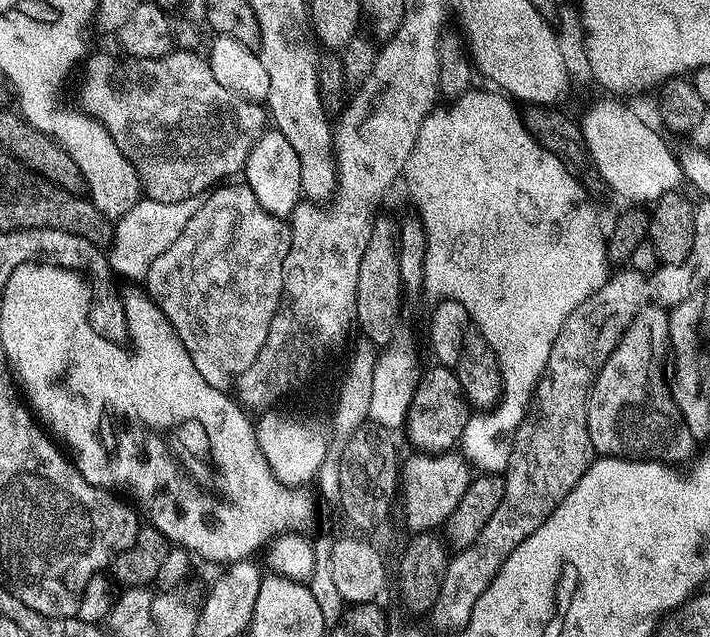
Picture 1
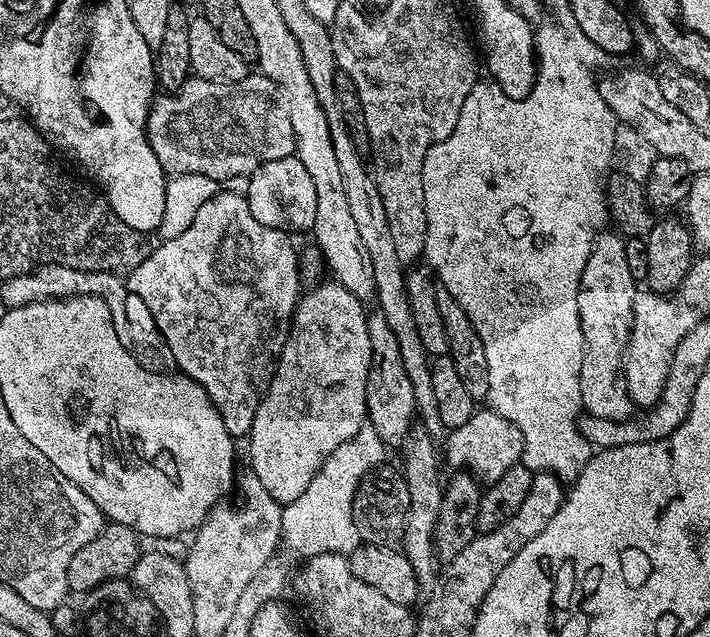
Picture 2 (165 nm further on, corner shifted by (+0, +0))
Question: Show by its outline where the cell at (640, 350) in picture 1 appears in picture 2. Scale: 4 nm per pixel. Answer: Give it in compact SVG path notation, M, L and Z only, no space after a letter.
M601 234L597 236L596 243L592 245L590 258L586 262L586 270L582 270L582 278L580 279L578 318L582 322L582 334L584 335L580 389L582 390L582 408L587 415L594 418L627 420L634 412L632 394L628 391L628 382L625 379L626 341L630 335L633 302L633 297L628 296L628 291L634 287L634 281L630 276L630 265L626 262L624 240L619 235L613 235Z

